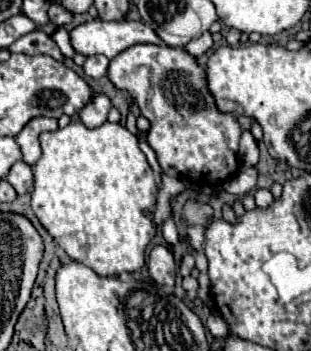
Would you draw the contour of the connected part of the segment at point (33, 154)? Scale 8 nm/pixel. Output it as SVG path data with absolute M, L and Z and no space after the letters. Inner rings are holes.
M34 118L30 120L24 130L18 134L16 142L24 154L24 162L28 166L32 166L40 156L42 156L42 150L40 150L40 142L38 142L38 136L40 132L46 132L46 130L58 130L58 120L54 118Z

